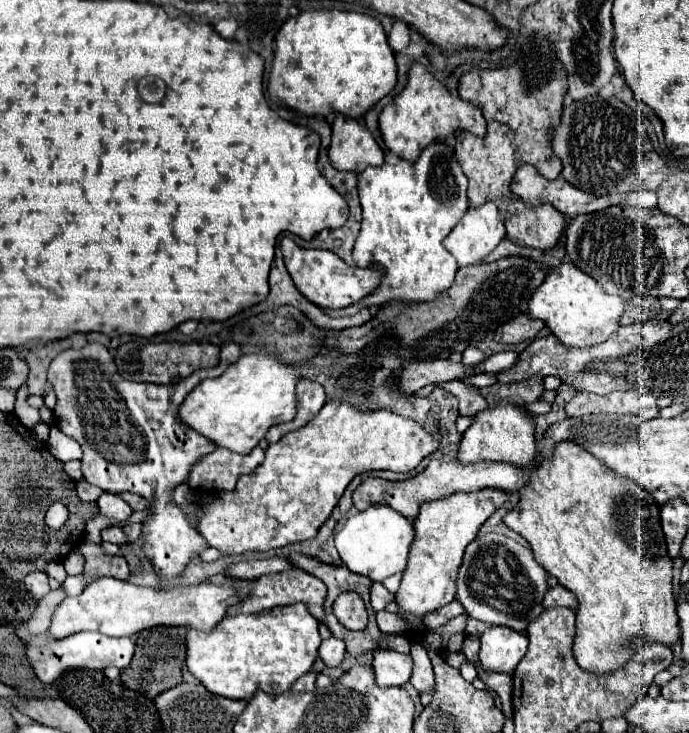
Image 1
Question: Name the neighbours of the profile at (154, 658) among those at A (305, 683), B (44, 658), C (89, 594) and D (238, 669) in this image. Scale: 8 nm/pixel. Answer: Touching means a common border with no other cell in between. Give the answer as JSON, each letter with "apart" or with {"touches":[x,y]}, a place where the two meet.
{"A":"apart","B":{"touches":[134,647]},"C":{"touches":[161,625]},"D":{"touches":[184,646]}}

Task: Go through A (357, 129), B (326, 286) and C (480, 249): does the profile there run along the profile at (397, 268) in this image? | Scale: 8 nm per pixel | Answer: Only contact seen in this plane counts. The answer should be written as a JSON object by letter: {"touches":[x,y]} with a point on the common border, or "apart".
{"A":{"touches":[369,166]},"B":{"touches":[366,295]},"C":{"touches":[448,234]}}

